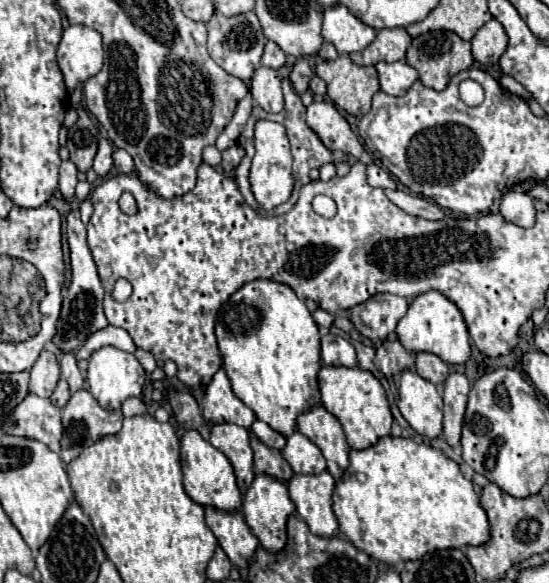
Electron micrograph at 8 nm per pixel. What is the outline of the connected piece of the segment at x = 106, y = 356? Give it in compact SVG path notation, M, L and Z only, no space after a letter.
M113 346L99 348L89 358L89 368L87 368L89 392L105 410L119 410L121 404L129 396L141 396L141 388L145 384L145 378L147 378L147 374L145 374L143 366L137 362L137 358L129 352L117 350Z

